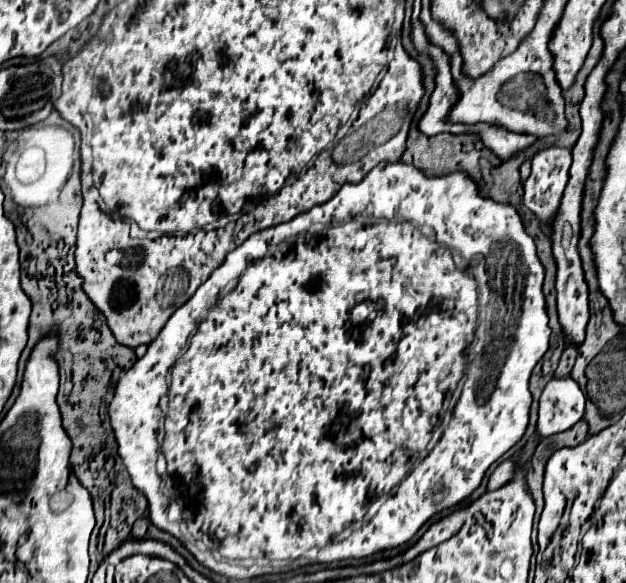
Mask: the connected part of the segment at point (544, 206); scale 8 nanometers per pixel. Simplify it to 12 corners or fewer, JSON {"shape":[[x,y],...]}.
{"shape":[[550,145],[532,157],[524,205],[550,221],[562,201],[572,151]]}

